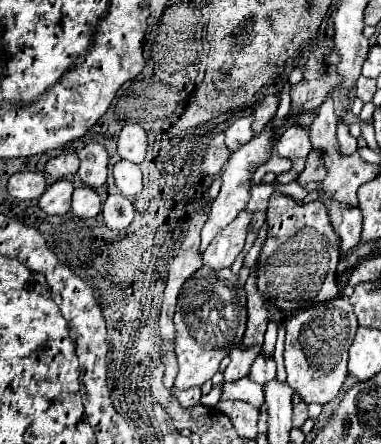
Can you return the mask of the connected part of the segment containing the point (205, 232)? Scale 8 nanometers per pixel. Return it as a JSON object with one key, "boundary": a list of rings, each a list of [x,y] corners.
{"boundary":[[[268,125],[268,127],[266,127],[262,133],[258,133],[250,143],[242,145],[240,149],[236,149],[236,151],[230,155],[230,159],[228,159],[228,163],[226,163],[226,169],[224,169],[224,173],[222,173],[220,193],[218,193],[218,197],[212,201],[208,219],[206,219],[204,227],[202,227],[200,253],[206,251],[208,243],[218,235],[218,231],[222,231],[230,221],[234,221],[236,215],[238,215],[238,211],[242,211],[242,209],[246,207],[246,203],[248,203],[248,199],[250,199],[250,183],[252,183],[252,173],[250,173],[250,169],[252,169],[252,167],[258,167],[258,165],[262,165],[262,163],[268,161],[268,157],[270,157],[270,153],[272,153],[272,149],[270,149],[270,145],[272,145],[272,135],[274,135],[274,133],[272,133],[272,129],[270,129],[270,125]]]}

